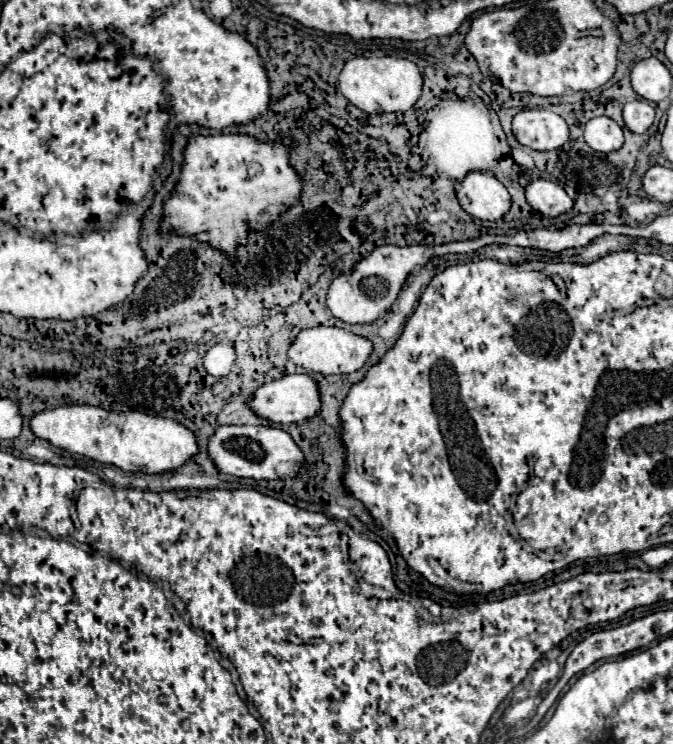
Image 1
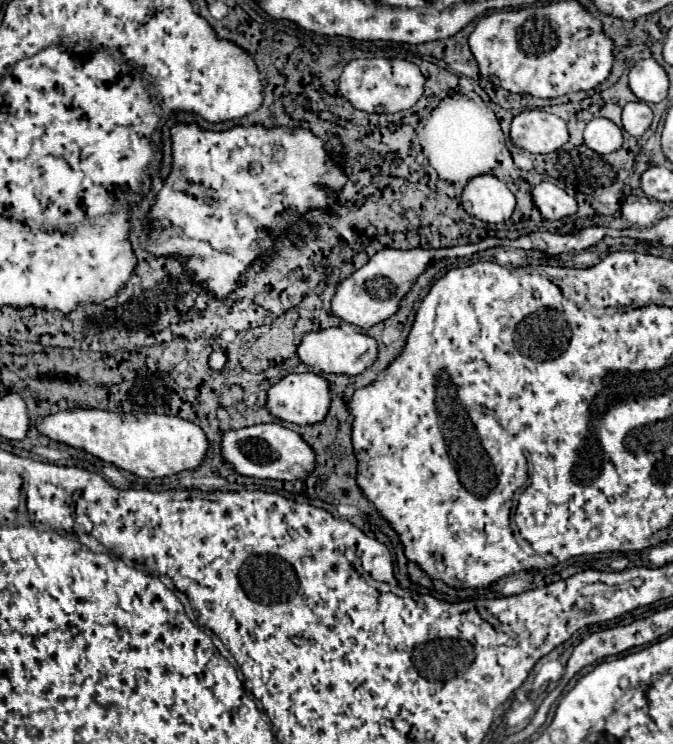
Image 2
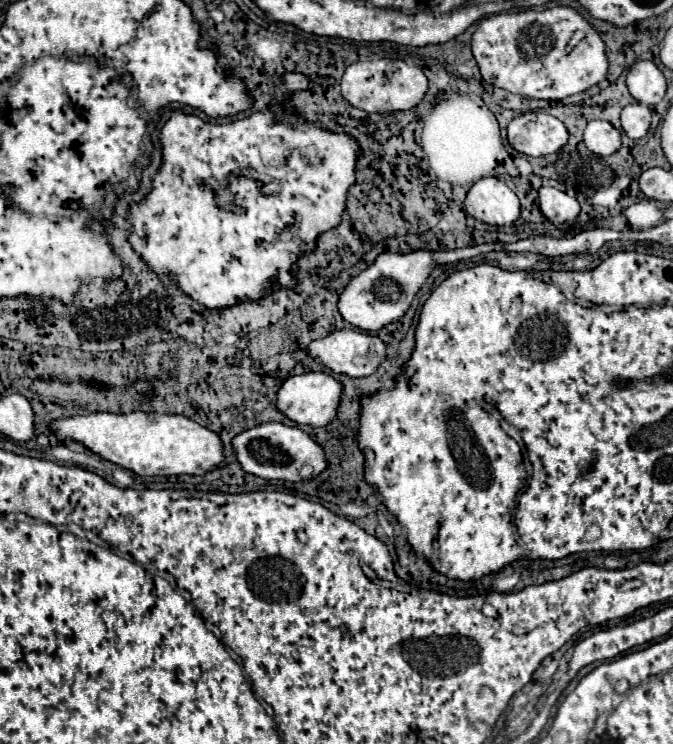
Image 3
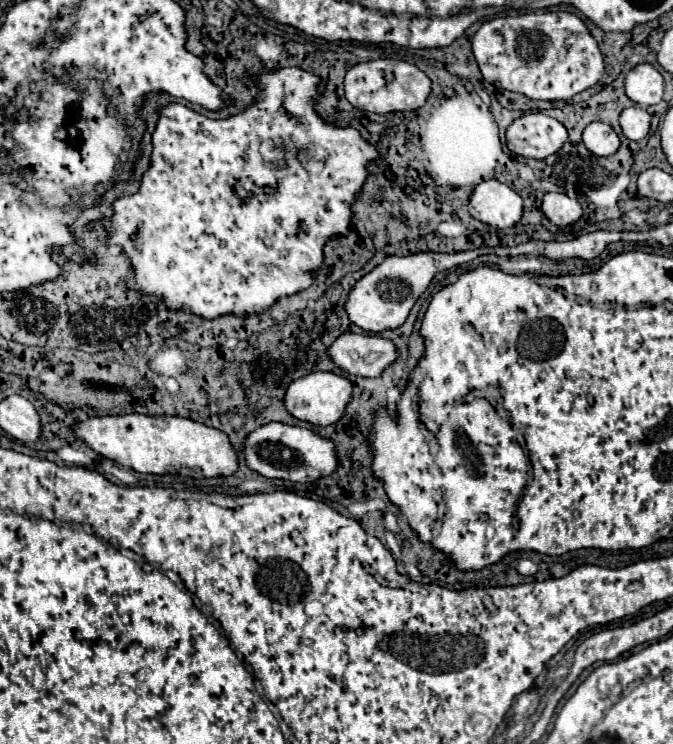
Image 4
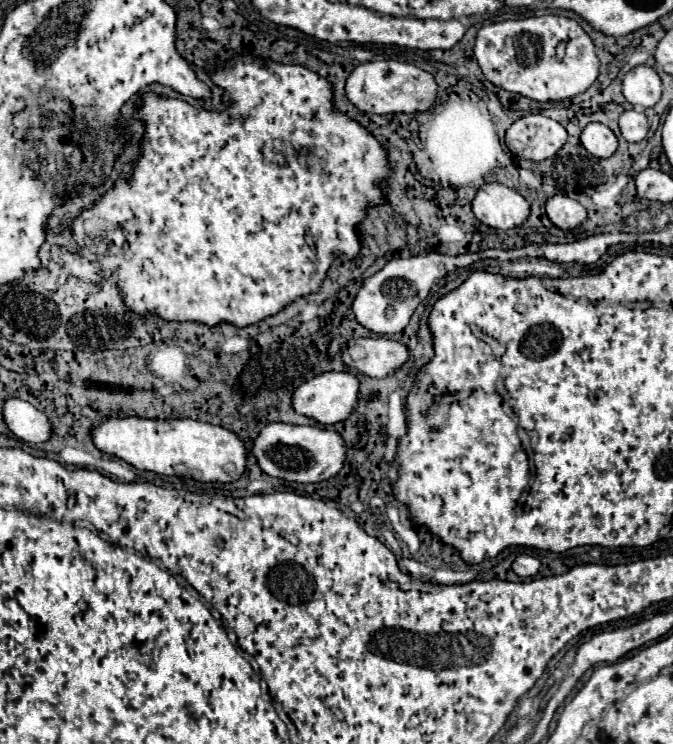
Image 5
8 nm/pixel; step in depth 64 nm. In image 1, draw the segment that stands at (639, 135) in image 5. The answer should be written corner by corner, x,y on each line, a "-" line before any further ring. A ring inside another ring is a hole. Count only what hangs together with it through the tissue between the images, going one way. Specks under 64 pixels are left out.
632,100
624,106
624,124
630,132
642,134
654,122
654,108
646,100

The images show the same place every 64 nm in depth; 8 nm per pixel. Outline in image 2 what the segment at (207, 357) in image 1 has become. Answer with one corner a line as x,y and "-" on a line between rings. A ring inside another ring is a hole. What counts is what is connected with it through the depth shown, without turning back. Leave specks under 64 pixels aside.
214,350
208,358
208,366
214,370
214,372
220,372
224,370
228,364
228,354
224,350

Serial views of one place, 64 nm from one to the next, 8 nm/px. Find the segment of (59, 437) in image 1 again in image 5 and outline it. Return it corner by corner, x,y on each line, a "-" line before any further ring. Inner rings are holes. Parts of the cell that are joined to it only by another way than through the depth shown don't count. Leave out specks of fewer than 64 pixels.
110,418
94,426
90,438
100,452
116,456
138,470
166,476
194,478
200,482
232,482
240,478
246,466
244,442
234,432
190,418

